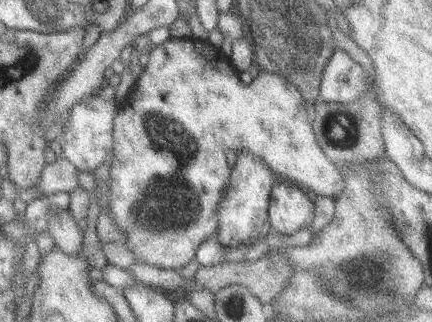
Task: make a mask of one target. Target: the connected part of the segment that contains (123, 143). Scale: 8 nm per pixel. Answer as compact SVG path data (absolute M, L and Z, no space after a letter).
M171 36L163 44L152 46L147 52L148 62L142 68L140 78L130 88L127 95L120 100L118 109L112 122L112 146L111 146L111 162L109 166L107 203L109 213L113 218L113 224L120 232L126 235L127 250L134 254L136 263L144 263L148 266L155 266L160 269L179 270L188 262L192 261L195 250L199 244L210 236L214 236L216 226L216 209L218 202L221 201L222 195L228 190L230 184L229 176L231 169L226 162L226 150L232 150L234 154L239 152L247 152L254 158L261 160L268 171L274 175L277 182L286 182L294 185L300 191L309 196L332 197L336 196L344 188L340 170L336 164L330 162L316 144L316 139L310 124L310 110L306 108L306 104L300 95L300 90L296 89L288 78L282 79L278 74L259 72L254 79L246 79L244 75L237 72L229 63L229 58L223 55L218 48L213 47L208 42L203 42L193 38L176 38Z

